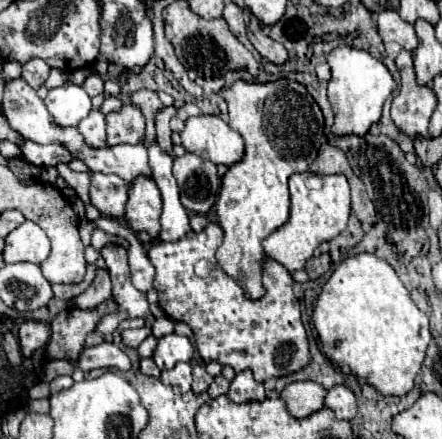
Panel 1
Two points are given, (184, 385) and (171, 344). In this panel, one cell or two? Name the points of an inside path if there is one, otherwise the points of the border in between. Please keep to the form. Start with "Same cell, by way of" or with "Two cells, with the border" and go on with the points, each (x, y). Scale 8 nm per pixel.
Two cells, with the border (161, 370), (173, 369), (176, 366), (176, 363), (192, 362)

